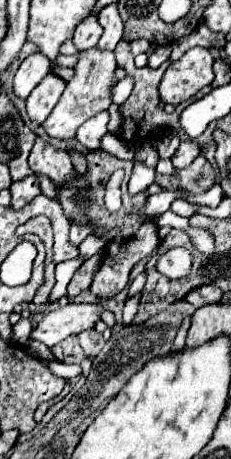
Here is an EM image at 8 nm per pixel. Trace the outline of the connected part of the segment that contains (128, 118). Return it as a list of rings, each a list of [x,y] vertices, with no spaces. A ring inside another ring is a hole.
[[[120,42],[120,44],[116,46],[116,50],[114,50],[114,52],[116,52],[116,62],[118,62],[118,66],[120,66],[120,68],[124,68],[126,76],[132,76],[132,78],[134,78],[134,90],[132,90],[130,98],[128,98],[124,104],[120,104],[120,108],[118,108],[118,114],[120,114],[122,140],[130,142],[130,140],[134,140],[134,138],[136,138],[136,134],[142,134],[142,136],[144,136],[144,134],[148,134],[148,132],[146,132],[148,128],[150,128],[152,132],[158,132],[158,134],[162,134],[164,130],[172,130],[172,132],[176,132],[176,134],[180,136],[180,140],[190,140],[186,134],[182,134],[182,128],[180,128],[178,116],[180,116],[180,112],[182,112],[186,106],[198,100],[198,98],[206,96],[206,94],[208,94],[208,90],[212,90],[212,86],[206,86],[206,88],[204,88],[204,90],[200,90],[196,96],[193,96],[188,101],[176,106],[176,110],[174,110],[172,114],[166,114],[164,110],[160,110],[160,108],[158,108],[160,98],[158,98],[158,86],[156,86],[156,84],[160,82],[160,76],[164,74],[168,60],[166,60],[160,68],[156,68],[156,70],[152,70],[152,68],[136,68],[134,58],[132,58],[130,48],[128,48],[128,44],[126,44],[126,42]],[[132,122],[136,122],[136,126],[134,126]]]

